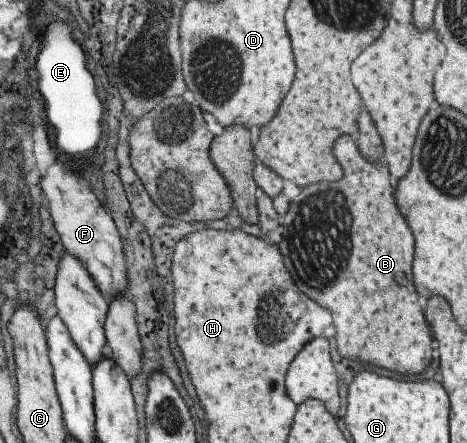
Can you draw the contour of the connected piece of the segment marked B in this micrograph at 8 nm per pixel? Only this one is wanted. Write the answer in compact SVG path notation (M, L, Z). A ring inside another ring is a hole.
M349 136L338 137L333 142L332 152L341 166L342 178L303 186L291 200L283 218L285 230L277 244L283 256L283 264L291 274L295 286L333 314L333 326L337 330L335 346L341 356L371 362L373 366L399 374L421 374L430 363L431 332L423 318L421 306L417 304L417 294L411 282L413 236L395 208L387 167L383 161L371 164L361 158L357 146Z

